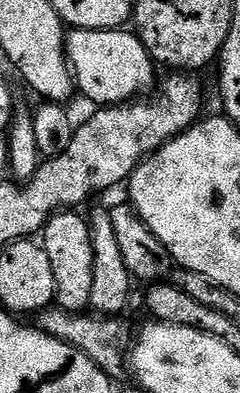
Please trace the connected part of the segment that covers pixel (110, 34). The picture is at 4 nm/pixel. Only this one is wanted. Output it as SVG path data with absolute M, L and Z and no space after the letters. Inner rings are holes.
M72 29L66 35L68 65L72 69L75 86L101 108L135 100L152 86L158 74L157 64L142 45L139 35L128 29L114 31L81 31ZM129 31L129 32L128 32Z

